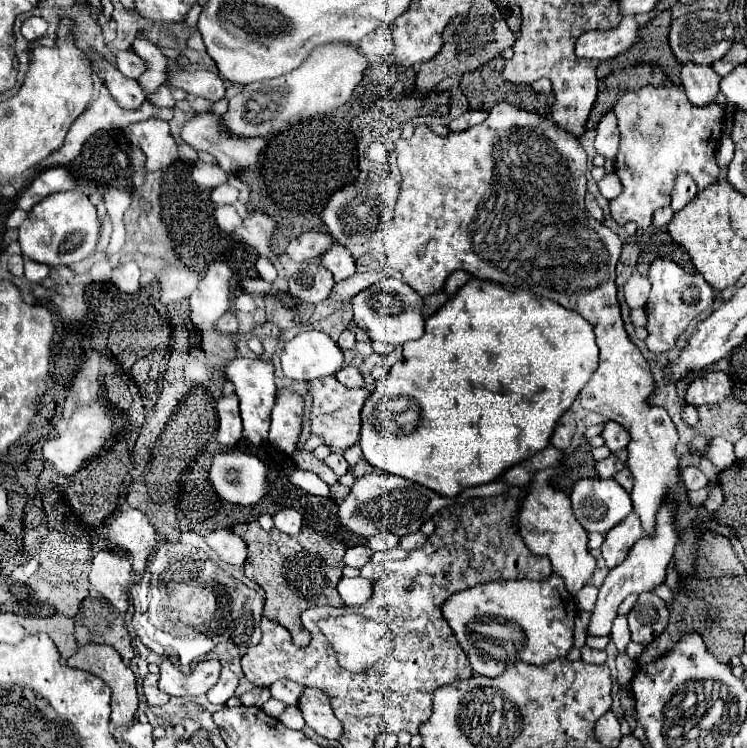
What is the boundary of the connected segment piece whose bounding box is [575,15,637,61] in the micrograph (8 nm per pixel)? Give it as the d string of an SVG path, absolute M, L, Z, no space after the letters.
M633 15L623 17L617 29L611 31L587 31L575 43L575 55L587 59L613 59L627 51L637 39L637 21Z

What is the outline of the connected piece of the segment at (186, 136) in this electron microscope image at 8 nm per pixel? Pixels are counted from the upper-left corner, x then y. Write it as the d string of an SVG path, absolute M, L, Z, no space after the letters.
M197 113L193 119L189 119L183 129L181 129L181 141L191 145L195 151L207 151L211 153L217 163L227 171L227 173L233 173L233 171L241 171L241 169L247 169L247 167L255 167L257 163L257 157L261 153L261 149L265 147L265 141L261 137L235 137L231 135L225 127L223 127L223 121L221 121L221 115L215 115L215 113Z

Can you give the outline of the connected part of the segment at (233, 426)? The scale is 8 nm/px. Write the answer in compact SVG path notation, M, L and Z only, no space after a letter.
M227 395L217 401L217 415L219 415L219 429L217 441L223 447L233 447L241 439L241 415L239 415L239 399L237 395Z

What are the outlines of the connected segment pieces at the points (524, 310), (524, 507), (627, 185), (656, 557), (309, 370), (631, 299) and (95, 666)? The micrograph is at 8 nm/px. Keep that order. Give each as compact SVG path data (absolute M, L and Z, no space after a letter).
M469 279L435 315L425 319L425 333L421 339L407 341L403 345L403 359L399 359L391 371L377 381L375 391L363 405L363 427L361 427L361 449L363 457L377 469L399 475L405 479L411 479L419 485L431 487L435 493L445 497L457 497L467 487L485 485L489 481L495 481L499 475L503 475L511 465L517 465L529 457L533 457L537 451L545 449L549 445L551 433L555 429L557 419L571 407L579 391L585 387L585 383L591 379L595 367L597 367L599 349L595 345L595 333L591 329L591 323L587 323L579 313L569 311L555 301L547 297L537 297L529 291L507 291L500 283L491 283L483 279Z
M559 467L537 471L531 479L527 495L522 499L518 517L518 532L527 549L535 555L547 555L555 573L565 581L569 593L577 593L589 583L595 571L595 557L587 551L587 533L573 515L569 497L563 491L547 487L548 482L562 471Z
M647 85L637 91L627 91L615 103L613 113L617 115L621 131L615 175L623 185L621 195L609 203L615 223L625 225L635 221L639 227L649 227L653 213L659 207L669 205L671 189L679 173L699 175L699 189L717 181L719 165L715 161L715 151L719 147L725 119L725 109L717 101L695 107L685 97L681 85Z
M667 493L667 499L663 501L663 505L659 507L657 513L657 521L655 521L655 535L645 535L641 537L627 553L625 561L611 569L605 583L599 589L599 597L597 597L597 605L593 609L591 615L591 623L589 623L589 635L609 635L611 633L611 623L617 615L617 607L621 605L621 601L631 595L631 593L651 593L655 587L663 585L665 581L665 569L667 563L671 561L673 553L675 553L675 543L677 543L677 527L675 527L675 507L677 507L677 499L675 493Z
M303 331L283 347L281 367L289 379L313 381L335 375L343 367L343 353L323 331Z
M631 275L629 281L625 283L623 287L625 291L625 301L631 309L637 309L637 307L645 307L647 303L647 295L651 291L651 283L647 281L645 275Z
M83 645L83 647L79 647L79 651L73 657L67 659L67 665L95 673L113 689L113 699L111 699L111 709L113 709L111 723L113 725L129 727L135 721L135 713L137 713L137 705L139 705L139 697L137 697L137 689L135 689L135 675L129 669L129 665L123 663L121 655L115 649L111 649L109 645Z

